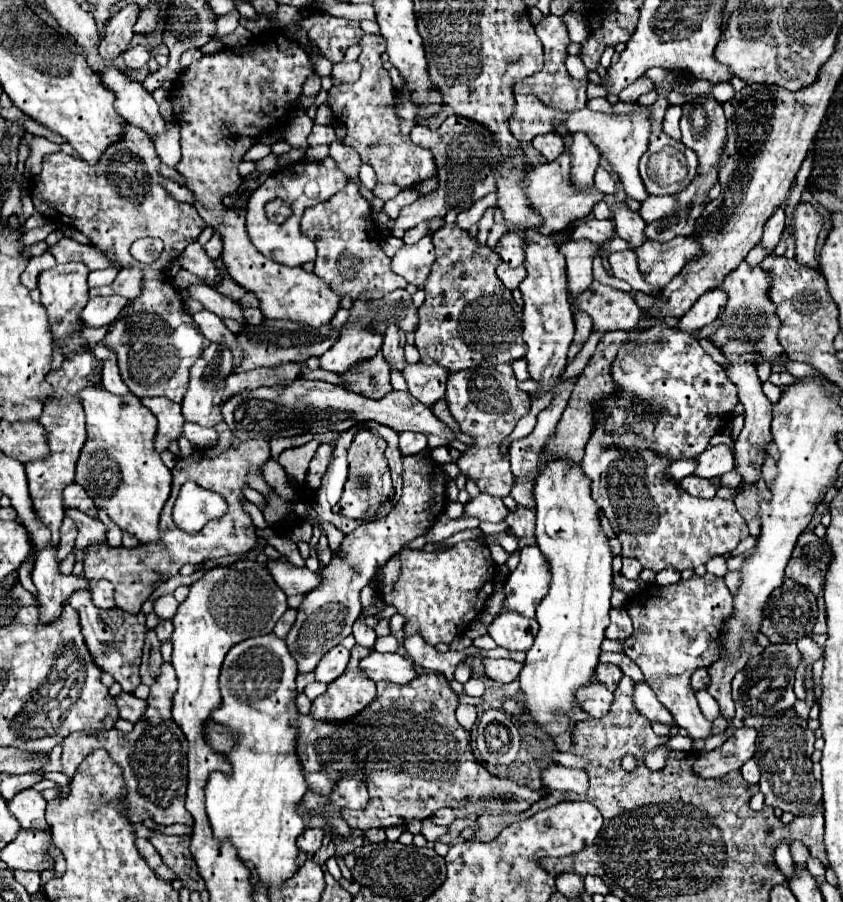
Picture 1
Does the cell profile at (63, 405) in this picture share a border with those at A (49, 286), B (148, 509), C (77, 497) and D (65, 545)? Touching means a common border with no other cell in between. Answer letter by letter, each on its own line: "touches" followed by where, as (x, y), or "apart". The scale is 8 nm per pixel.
A: touches (74, 351)
B: touches (84, 426)
C: touches (62, 495)
D: touches (59, 527)

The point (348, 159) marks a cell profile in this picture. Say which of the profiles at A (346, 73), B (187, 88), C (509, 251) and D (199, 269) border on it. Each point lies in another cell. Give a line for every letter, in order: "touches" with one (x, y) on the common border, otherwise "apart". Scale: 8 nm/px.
A: apart
B: touches (327, 283)
C: apart
D: apart

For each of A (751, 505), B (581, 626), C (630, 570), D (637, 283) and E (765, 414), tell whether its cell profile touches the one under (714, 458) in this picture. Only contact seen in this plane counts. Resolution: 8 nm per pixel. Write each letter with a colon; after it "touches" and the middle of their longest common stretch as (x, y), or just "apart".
A: apart
B: apart
C: apart
D: apart
E: touches (734, 456)

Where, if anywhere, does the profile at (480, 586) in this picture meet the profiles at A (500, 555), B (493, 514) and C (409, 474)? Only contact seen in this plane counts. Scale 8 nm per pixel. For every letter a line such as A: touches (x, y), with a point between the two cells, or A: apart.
A: touches (490, 554)
B: apart
C: touches (391, 557)

